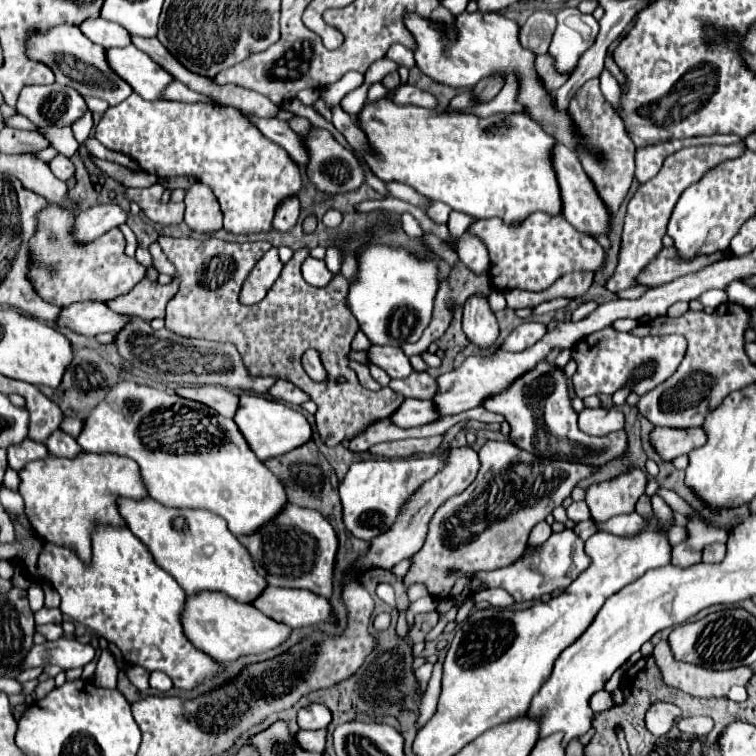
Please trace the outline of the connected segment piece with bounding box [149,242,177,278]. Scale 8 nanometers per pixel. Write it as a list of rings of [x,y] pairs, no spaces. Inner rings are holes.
[[[153,242],[153,244],[149,246],[149,252],[153,254],[153,264],[155,264],[155,268],[157,268],[161,274],[171,274],[171,276],[175,278],[177,270],[175,270],[175,266],[167,260],[167,256],[163,254],[163,250],[161,250],[161,246],[159,246],[157,242]]]

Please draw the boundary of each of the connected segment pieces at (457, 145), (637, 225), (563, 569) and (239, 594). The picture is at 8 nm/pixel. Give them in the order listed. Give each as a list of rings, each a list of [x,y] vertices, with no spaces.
[[[383,96],[375,102],[365,102],[363,110],[355,118],[355,124],[367,138],[369,150],[363,154],[363,160],[383,182],[401,182],[433,202],[443,202],[453,210],[465,212],[479,220],[503,218],[505,222],[521,222],[527,214],[533,214],[533,210],[547,214],[561,212],[557,178],[553,176],[553,168],[547,158],[549,150],[555,146],[555,138],[525,114],[495,114],[489,118],[477,118],[473,114],[399,106],[389,96]]]
[[[737,142],[731,146],[693,146],[683,148],[669,158],[665,158],[663,168],[655,178],[651,178],[647,184],[641,184],[633,198],[627,204],[627,216],[625,216],[625,228],[621,236],[621,250],[619,250],[619,264],[613,272],[613,276],[605,282],[605,288],[609,292],[619,292],[625,288],[631,288],[637,280],[637,274],[657,256],[657,250],[661,250],[661,238],[667,232],[669,216],[685,188],[699,182],[711,168],[725,160],[739,158],[745,152],[745,142]]]
[[[573,530],[551,534],[551,538],[535,550],[537,554],[525,552],[523,558],[513,566],[477,574],[477,578],[481,578],[489,588],[505,588],[515,598],[515,602],[525,602],[539,600],[543,594],[549,594],[557,588],[567,588],[591,562],[589,556],[585,554],[585,542]]]
[[[117,498],[117,508],[127,528],[149,548],[155,562],[171,574],[187,594],[203,590],[225,592],[237,602],[251,602],[265,590],[259,574],[249,562],[249,552],[229,532],[227,522],[209,510],[191,508],[167,508],[153,498],[129,500]]]

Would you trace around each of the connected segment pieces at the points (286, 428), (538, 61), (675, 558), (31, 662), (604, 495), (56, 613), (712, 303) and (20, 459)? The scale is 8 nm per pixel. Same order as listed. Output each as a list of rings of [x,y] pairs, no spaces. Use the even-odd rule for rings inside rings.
[[[251,392],[239,394],[239,408],[237,408],[233,420],[239,428],[239,432],[245,436],[249,448],[255,452],[255,456],[259,460],[273,458],[277,454],[295,450],[297,446],[301,446],[303,442],[307,442],[311,438],[311,426],[303,414],[299,414],[297,410],[293,410],[281,402],[267,400],[263,396],[251,396]]]
[[[541,54],[541,56],[535,56],[535,72],[537,72],[537,78],[539,82],[545,86],[545,90],[549,92],[555,92],[557,88],[561,88],[565,84],[567,78],[561,78],[561,74],[555,74],[553,70],[553,64],[549,62],[549,56],[547,54]]]
[[[703,514],[689,516],[687,524],[687,540],[671,548],[671,564],[673,566],[693,566],[701,562],[701,552],[707,544],[715,542],[727,542],[728,533],[713,528],[705,522]],[[687,550],[687,554],[685,554]]]
[[[61,638],[55,642],[45,642],[41,646],[33,646],[33,650],[29,652],[29,658],[25,658],[23,668],[57,664],[63,670],[69,670],[69,668],[79,668],[79,666],[89,664],[93,658],[95,658],[93,646],[81,644],[73,638]]]
[[[631,468],[613,480],[591,484],[585,494],[591,518],[595,522],[607,522],[617,514],[631,514],[645,486],[647,474],[639,468]]]
[[[41,608],[39,612],[35,612],[35,624],[61,624],[61,610],[59,608]]]
[[[712,289],[704,292],[697,300],[699,300],[704,307],[716,309],[721,304],[728,302],[728,297],[725,291]]]
[[[25,438],[23,442],[15,444],[15,446],[9,446],[7,448],[7,460],[9,460],[9,466],[13,470],[21,470],[27,462],[31,460],[39,460],[39,458],[45,458],[49,452],[45,448],[45,444],[39,444],[31,438]]]

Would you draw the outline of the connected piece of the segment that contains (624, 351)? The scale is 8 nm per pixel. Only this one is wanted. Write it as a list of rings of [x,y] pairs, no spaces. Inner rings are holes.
[[[605,328],[589,338],[583,338],[573,350],[571,358],[577,362],[577,372],[573,376],[573,390],[579,398],[591,394],[609,394],[631,384],[631,392],[639,396],[653,390],[653,386],[665,382],[679,366],[687,349],[687,342],[680,335],[666,335],[663,338],[637,338],[629,332],[619,332],[615,328]],[[643,360],[655,360],[655,372],[649,378],[635,378],[635,370],[643,366]]]

